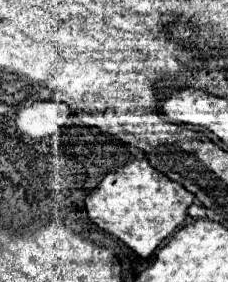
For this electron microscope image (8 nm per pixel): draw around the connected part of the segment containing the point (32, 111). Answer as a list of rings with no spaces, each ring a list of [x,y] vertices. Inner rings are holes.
[[[37,101],[29,107],[23,107],[17,113],[17,129],[33,139],[43,139],[47,135],[57,133],[67,117],[71,115],[71,109],[65,103],[55,101]]]

